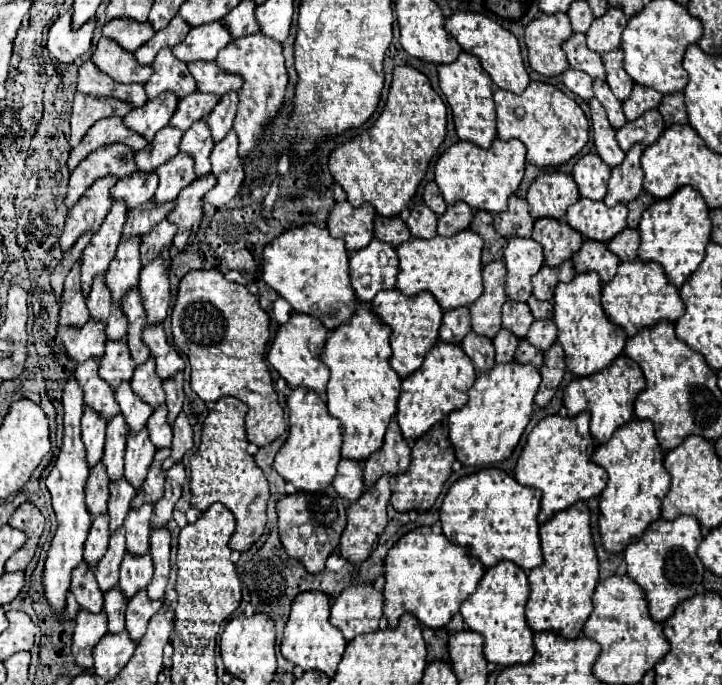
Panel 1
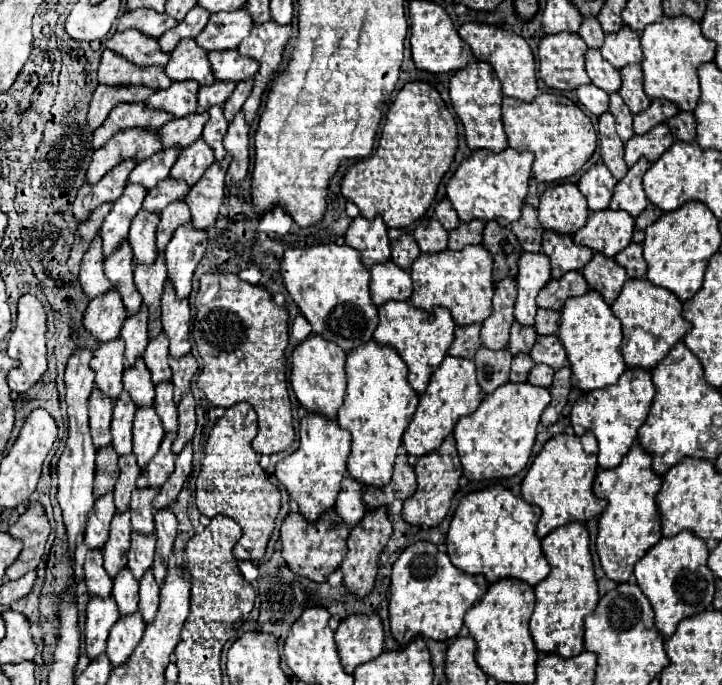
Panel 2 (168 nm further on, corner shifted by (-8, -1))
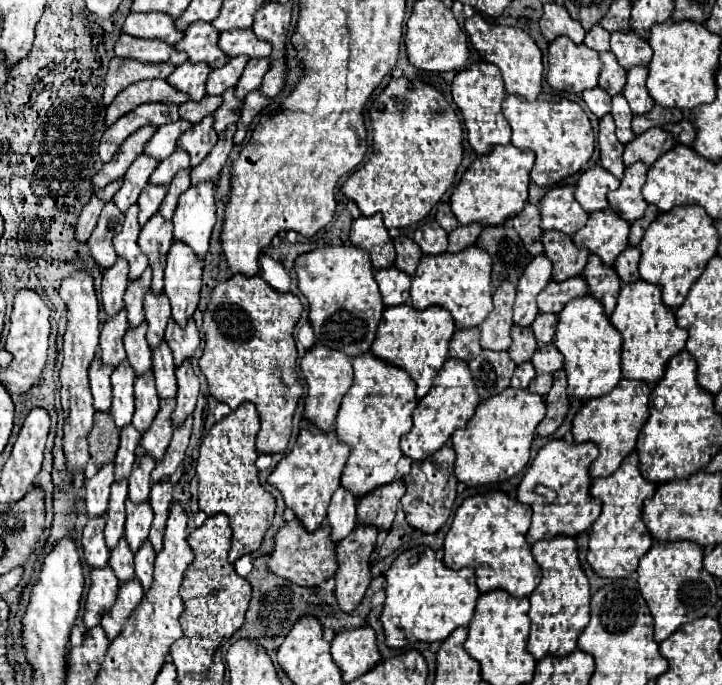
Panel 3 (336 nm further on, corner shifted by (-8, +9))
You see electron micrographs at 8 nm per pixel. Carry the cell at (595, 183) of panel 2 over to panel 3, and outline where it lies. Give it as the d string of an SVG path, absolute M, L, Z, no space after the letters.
M592 166L582 172L576 184L576 200L588 212L604 210L608 208L606 194L610 190L616 190L618 186L620 186L620 180L614 174L610 174L602 166Z

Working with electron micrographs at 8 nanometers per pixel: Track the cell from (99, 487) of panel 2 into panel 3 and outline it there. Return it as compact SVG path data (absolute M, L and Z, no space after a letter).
M96 414L94 416L94 426L90 430L90 456L96 468L100 470L104 464L114 462L116 450L118 450L118 438L120 432L114 426L114 420L110 414Z

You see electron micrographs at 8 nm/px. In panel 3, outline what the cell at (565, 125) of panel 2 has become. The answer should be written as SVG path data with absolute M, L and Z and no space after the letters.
M542 92L532 102L528 102L526 98L508 94L502 102L502 114L506 116L506 120L510 122L510 128L512 128L512 144L520 150L534 150L536 152L536 162L530 172L530 178L538 186L554 186L560 180L564 180L566 176L578 172L590 160L590 156L594 152L594 132L592 132L592 124L588 120L586 112L576 102L572 102L560 94L544 94Z

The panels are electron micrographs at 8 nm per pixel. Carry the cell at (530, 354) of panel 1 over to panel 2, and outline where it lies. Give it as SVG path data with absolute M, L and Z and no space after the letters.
M534 366L530 376L528 376L528 382L534 384L534 386L542 386L542 388L550 388L552 384L552 368L544 368L544 366Z

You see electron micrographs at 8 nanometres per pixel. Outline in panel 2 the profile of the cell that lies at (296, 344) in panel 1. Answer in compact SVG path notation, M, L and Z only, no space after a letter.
M316 334L308 336L292 352L290 384L298 402L306 408L306 412L322 414L334 420L338 408L344 402L344 392L346 392L346 352L336 348L336 344L332 342L322 340L322 336Z

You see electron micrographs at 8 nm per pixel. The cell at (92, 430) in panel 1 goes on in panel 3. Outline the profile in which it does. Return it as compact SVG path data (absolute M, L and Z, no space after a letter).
M100 358L90 364L90 390L94 396L94 410L96 412L110 412L112 402L112 386L110 386L112 368L104 366Z

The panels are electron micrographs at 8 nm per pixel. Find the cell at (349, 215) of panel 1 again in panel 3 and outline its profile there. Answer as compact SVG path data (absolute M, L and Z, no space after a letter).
M382 214L358 216L350 228L350 242L370 254L374 268L388 268L394 264L394 244Z

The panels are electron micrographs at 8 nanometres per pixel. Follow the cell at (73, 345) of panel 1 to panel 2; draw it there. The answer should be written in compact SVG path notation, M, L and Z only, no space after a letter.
M112 288L106 294L90 300L84 316L84 326L96 336L98 342L108 342L118 338L126 316L128 312L120 300L120 294L116 288Z

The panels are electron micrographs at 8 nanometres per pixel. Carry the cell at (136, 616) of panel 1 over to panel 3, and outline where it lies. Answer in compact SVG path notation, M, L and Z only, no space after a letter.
M144 542L144 546L136 552L136 578L140 580L144 590L150 590L152 582L154 582L154 550L150 542Z

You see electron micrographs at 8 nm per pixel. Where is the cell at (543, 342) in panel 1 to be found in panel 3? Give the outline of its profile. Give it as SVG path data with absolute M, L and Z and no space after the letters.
M554 340L548 342L548 346L538 348L532 356L532 364L536 368L536 374L552 374L562 368L562 362L564 362L564 358L562 358L560 350L556 350Z

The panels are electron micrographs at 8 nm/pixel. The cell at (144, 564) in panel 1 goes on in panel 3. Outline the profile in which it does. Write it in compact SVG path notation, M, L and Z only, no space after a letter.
M126 502L126 532L124 538L130 544L132 552L138 552L140 546L148 540L152 526L152 508L150 504L132 504Z

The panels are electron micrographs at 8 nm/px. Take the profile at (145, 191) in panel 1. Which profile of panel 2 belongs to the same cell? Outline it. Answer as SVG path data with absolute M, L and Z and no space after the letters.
M166 148L166 150L152 154L150 158L138 162L138 166L130 174L130 182L140 182L148 190L154 188L160 180L168 178L170 168L176 162L178 154L180 154L180 148Z

